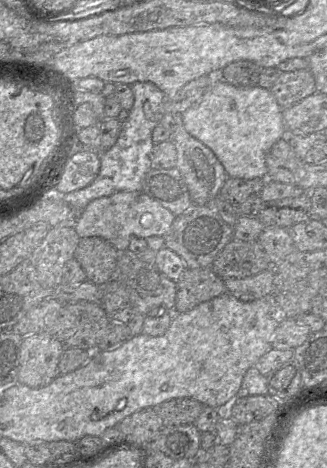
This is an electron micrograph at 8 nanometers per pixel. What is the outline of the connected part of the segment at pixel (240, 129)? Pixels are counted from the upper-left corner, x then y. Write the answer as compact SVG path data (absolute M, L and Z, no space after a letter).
M215 77L201 100L182 113L182 119L186 131L209 147L225 168L228 177L233 178L267 179L266 156L278 140L287 136L282 108L270 90L259 85L239 88L218 77Z

